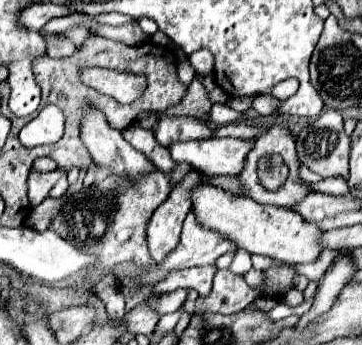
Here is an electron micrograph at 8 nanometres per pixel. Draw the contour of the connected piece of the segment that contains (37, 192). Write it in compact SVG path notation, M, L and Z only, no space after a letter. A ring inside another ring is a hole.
M56 169L56 171L50 171L50 173L38 173L38 171L30 171L30 177L28 177L28 199L30 199L30 205L36 207L40 205L50 189L56 185L56 181L62 177L62 169Z

